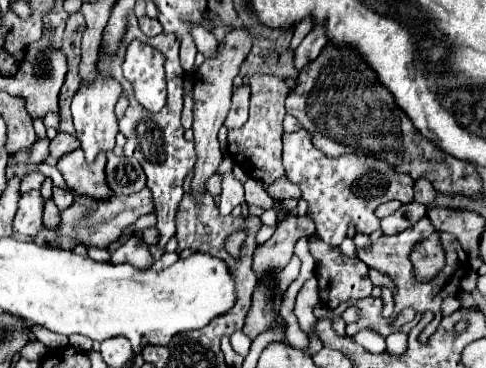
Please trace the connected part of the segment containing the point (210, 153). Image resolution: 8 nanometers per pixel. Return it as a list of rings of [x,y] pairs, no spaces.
[[[233,29],[223,43],[219,43],[219,55],[215,59],[205,59],[205,63],[199,67],[195,73],[195,121],[193,121],[193,131],[195,131],[195,149],[197,149],[197,163],[195,163],[195,177],[191,187],[195,191],[205,189],[207,177],[211,177],[219,163],[221,163],[221,145],[217,141],[217,133],[231,109],[231,93],[233,93],[233,79],[239,73],[239,65],[245,61],[245,57],[251,51],[251,35],[245,31]]]

